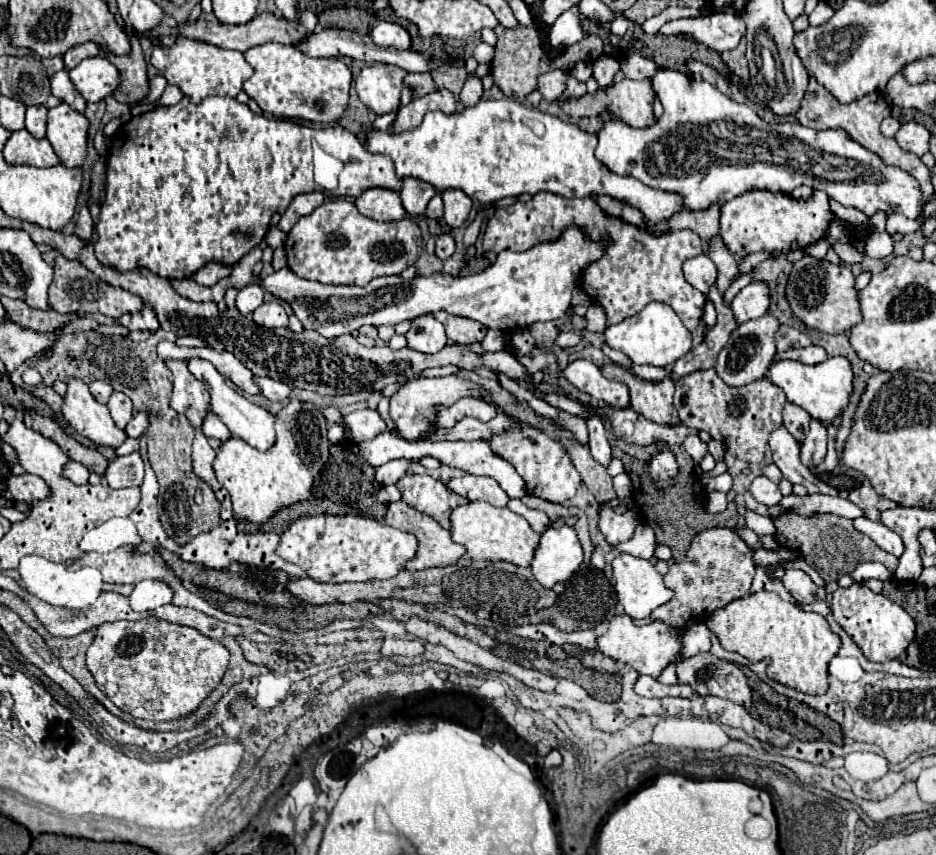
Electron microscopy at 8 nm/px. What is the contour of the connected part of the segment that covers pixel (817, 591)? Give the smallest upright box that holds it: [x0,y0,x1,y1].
[783,570,825,602]

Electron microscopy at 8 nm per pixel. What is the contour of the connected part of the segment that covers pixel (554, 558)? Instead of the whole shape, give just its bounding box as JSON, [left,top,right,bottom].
[531,524,583,588]

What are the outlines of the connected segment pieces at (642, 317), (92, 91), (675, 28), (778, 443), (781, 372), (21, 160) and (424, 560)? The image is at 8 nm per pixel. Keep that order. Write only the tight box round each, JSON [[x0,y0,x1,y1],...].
[[603,302,691,366],[69,56,119,102],[661,12,745,52],[771,426,837,496],[767,356,853,424],[3,130,59,168],[385,500,465,570]]

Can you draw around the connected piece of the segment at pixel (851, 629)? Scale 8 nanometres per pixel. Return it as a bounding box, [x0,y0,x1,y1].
[831,584,915,662]

